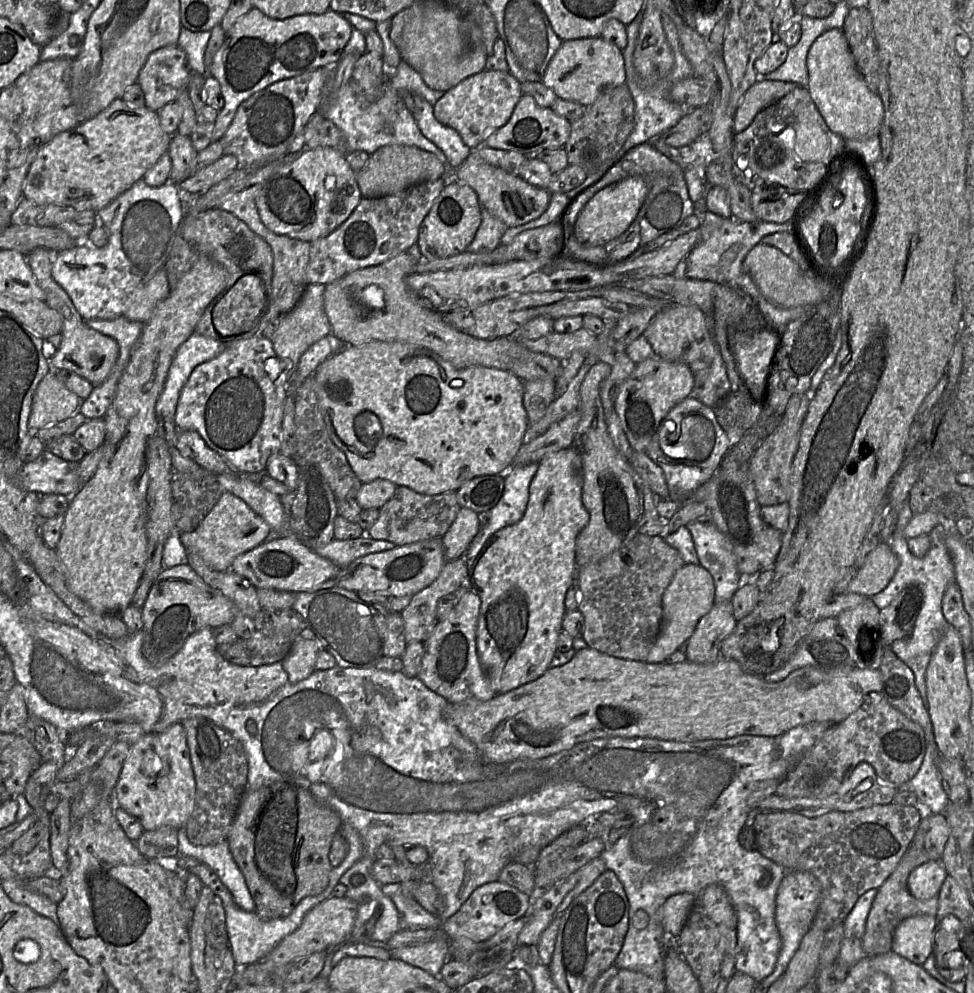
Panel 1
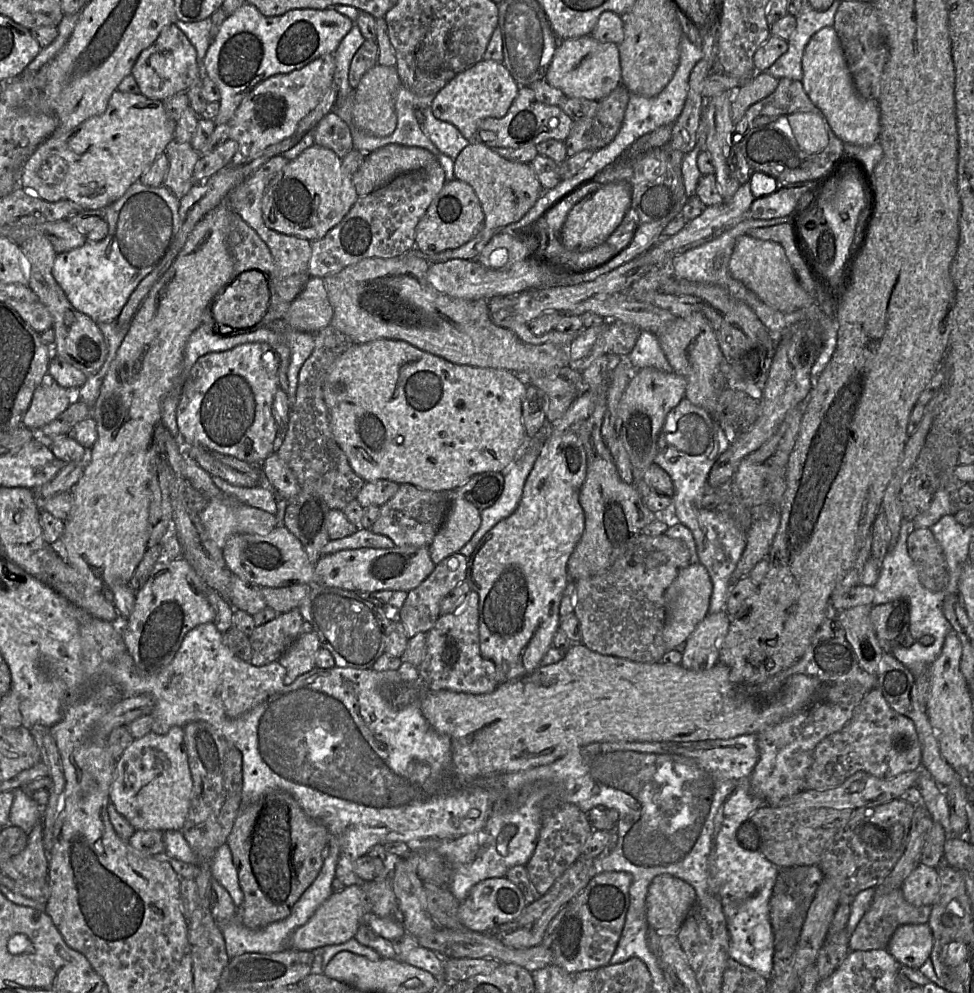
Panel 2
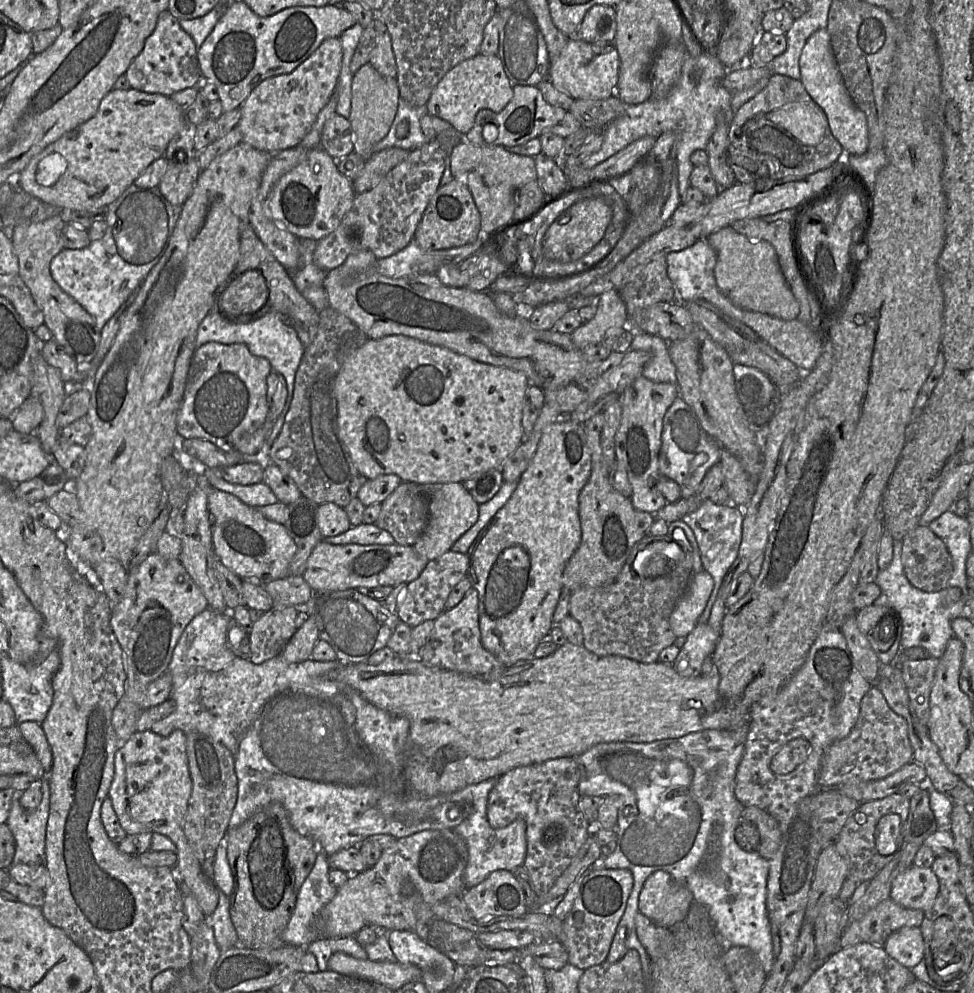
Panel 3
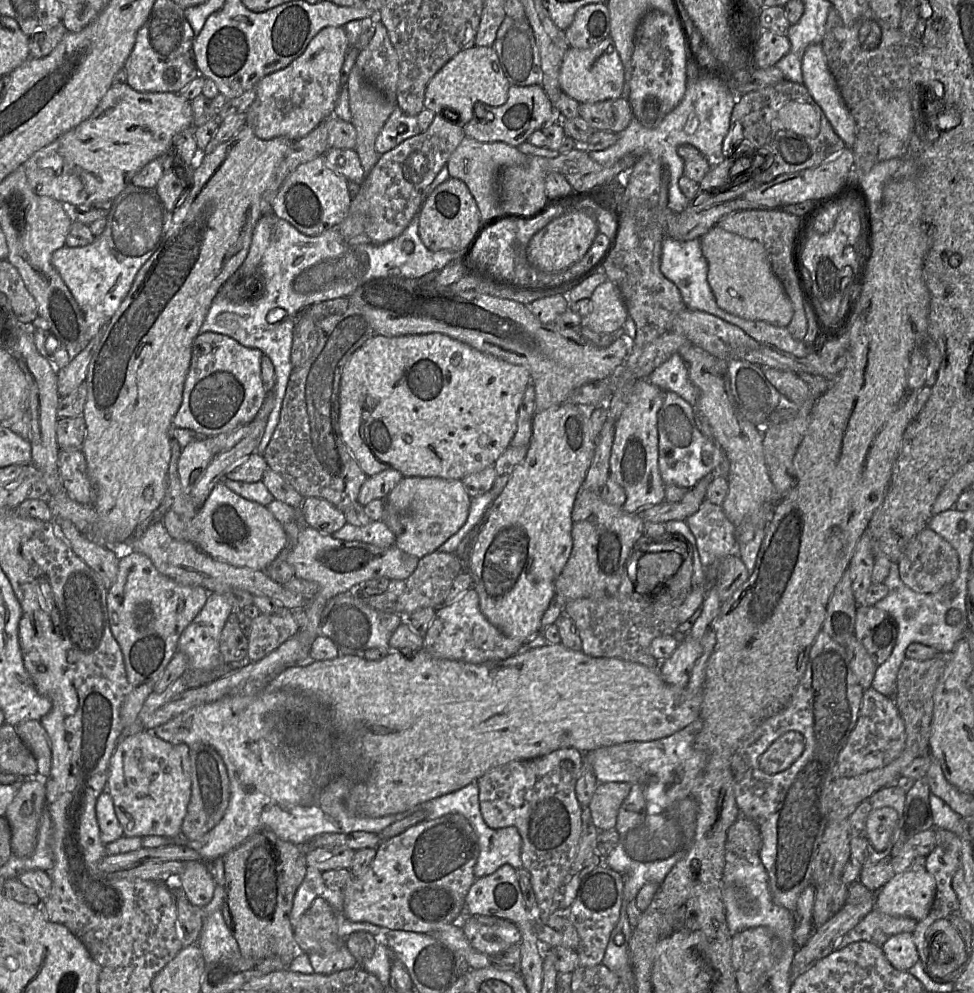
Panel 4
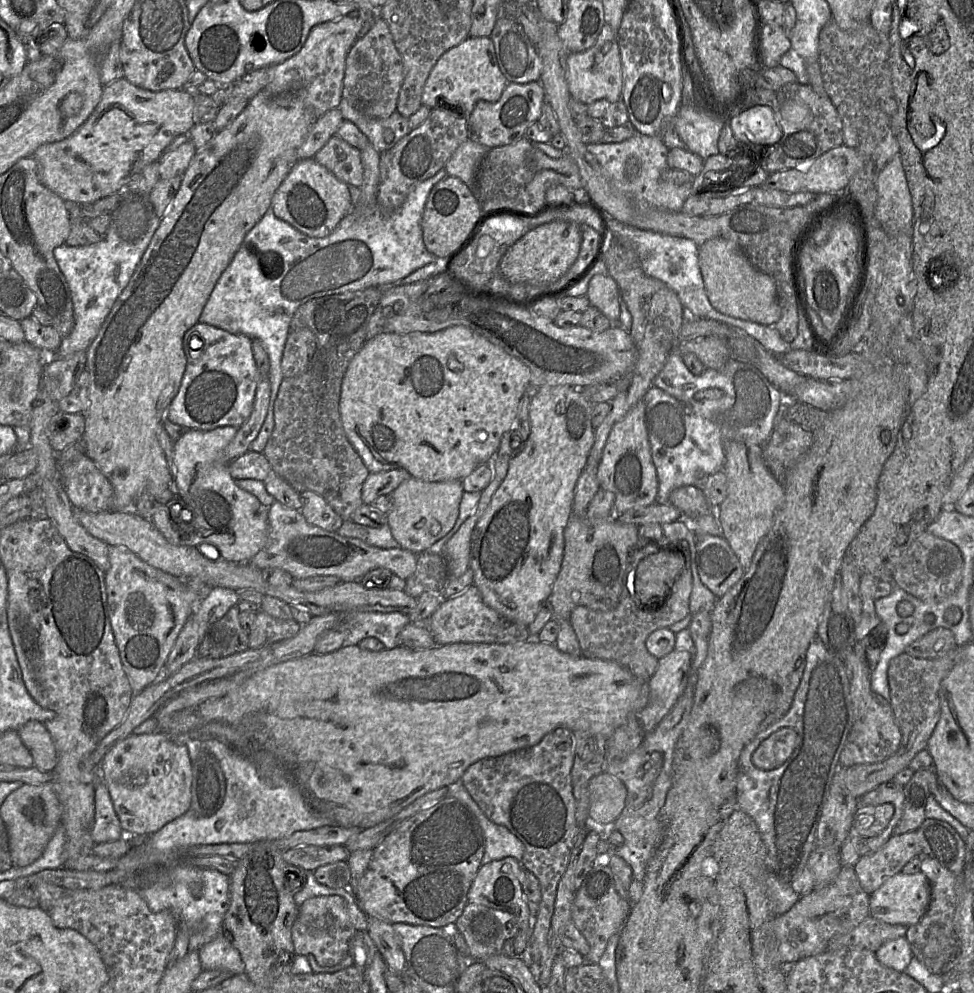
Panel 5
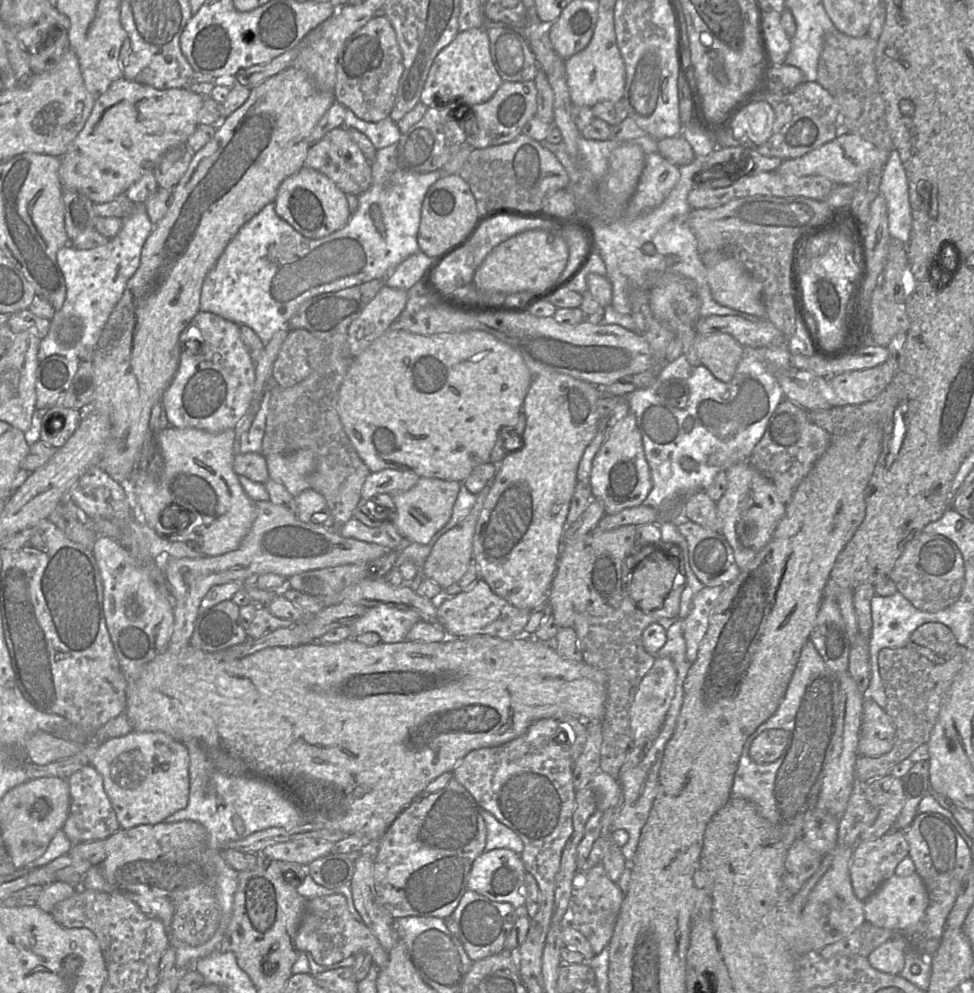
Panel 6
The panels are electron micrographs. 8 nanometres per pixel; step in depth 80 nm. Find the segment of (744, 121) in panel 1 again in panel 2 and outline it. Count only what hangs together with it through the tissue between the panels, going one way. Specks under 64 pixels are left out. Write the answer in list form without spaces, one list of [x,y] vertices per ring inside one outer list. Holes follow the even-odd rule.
[[[767,71],[757,72],[753,78],[743,83],[732,96],[731,119],[733,124],[735,125],[742,119],[751,105],[773,93],[778,83],[779,79]]]

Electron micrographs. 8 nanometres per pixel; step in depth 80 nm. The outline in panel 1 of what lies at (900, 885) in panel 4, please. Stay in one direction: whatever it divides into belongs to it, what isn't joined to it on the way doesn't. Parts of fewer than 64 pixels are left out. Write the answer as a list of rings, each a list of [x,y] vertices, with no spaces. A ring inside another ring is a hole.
[[[929,860],[910,873],[907,880],[908,890],[915,898],[928,900],[938,895],[947,875],[940,860]]]

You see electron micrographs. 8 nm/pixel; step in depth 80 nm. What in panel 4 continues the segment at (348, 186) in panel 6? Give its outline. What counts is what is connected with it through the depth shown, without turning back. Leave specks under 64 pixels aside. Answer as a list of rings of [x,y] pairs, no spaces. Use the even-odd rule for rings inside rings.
[[[329,148],[323,157],[327,166],[347,181],[359,185],[364,181],[366,175],[355,149]]]

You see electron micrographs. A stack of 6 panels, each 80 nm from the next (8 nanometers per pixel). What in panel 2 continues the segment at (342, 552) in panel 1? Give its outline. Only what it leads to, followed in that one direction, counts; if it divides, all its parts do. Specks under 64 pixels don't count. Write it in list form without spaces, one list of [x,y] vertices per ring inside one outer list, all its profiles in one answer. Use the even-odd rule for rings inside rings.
[[[359,528],[354,534],[342,539],[329,540],[321,549],[322,555],[334,554],[341,550],[359,548],[392,548],[394,542],[387,536],[375,534],[371,529]]]

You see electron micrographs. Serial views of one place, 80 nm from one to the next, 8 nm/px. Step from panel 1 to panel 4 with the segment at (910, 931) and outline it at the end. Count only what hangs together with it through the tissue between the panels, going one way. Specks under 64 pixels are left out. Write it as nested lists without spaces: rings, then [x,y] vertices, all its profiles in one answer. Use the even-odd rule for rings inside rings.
[[[912,933],[893,935],[881,948],[890,964],[899,970],[908,971],[919,960]]]

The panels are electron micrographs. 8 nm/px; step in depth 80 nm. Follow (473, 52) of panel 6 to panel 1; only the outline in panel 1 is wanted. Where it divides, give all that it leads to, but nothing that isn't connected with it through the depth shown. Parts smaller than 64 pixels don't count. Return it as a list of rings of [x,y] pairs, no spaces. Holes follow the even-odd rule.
[[[484,69],[447,90],[433,105],[434,116],[441,124],[455,129],[463,142],[475,150],[492,131],[509,121],[522,94],[520,82],[510,72]]]

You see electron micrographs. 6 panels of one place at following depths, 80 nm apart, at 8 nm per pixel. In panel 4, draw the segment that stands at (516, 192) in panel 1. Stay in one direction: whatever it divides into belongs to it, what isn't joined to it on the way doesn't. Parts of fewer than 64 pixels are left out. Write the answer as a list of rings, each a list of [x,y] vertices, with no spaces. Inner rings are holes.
[[[466,136],[451,154],[446,164],[449,176],[463,181],[468,187],[480,213],[479,228],[508,215],[507,212],[502,211],[500,206],[498,174],[504,167],[525,165],[529,156],[531,155],[521,153],[516,147],[503,142],[482,143]]]

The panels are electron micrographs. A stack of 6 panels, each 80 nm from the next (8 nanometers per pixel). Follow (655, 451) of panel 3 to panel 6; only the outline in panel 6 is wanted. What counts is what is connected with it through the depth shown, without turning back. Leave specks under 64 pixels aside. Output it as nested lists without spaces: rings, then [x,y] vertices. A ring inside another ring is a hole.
[[[629,412],[612,428],[607,440],[593,459],[590,486],[593,499],[604,505],[606,515],[640,506],[650,493],[652,489],[650,467],[633,413]]]

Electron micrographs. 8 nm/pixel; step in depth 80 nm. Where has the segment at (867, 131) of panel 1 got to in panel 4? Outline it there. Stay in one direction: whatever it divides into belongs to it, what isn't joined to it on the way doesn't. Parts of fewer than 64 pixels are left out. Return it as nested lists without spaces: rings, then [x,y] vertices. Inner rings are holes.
[[[821,43],[807,47],[802,58],[803,84],[824,112],[835,133],[851,148],[855,142],[855,121],[840,95]]]

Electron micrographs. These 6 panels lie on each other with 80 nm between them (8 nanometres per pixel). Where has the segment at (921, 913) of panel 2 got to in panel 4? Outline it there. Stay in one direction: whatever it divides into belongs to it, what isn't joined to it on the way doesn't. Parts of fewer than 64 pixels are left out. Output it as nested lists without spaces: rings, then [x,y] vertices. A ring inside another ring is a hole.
[[[873,909],[839,938],[835,950],[859,941],[881,947],[893,935],[912,933],[917,923],[917,920],[910,917],[890,916]]]

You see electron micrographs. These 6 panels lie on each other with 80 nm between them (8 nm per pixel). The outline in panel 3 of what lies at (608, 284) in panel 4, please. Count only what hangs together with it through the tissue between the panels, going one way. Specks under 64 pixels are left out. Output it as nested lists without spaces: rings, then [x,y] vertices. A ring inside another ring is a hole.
[[[610,287],[596,298],[594,317],[582,323],[571,335],[576,349],[603,342],[612,352],[626,353],[634,338],[628,324],[628,313],[619,292]]]

